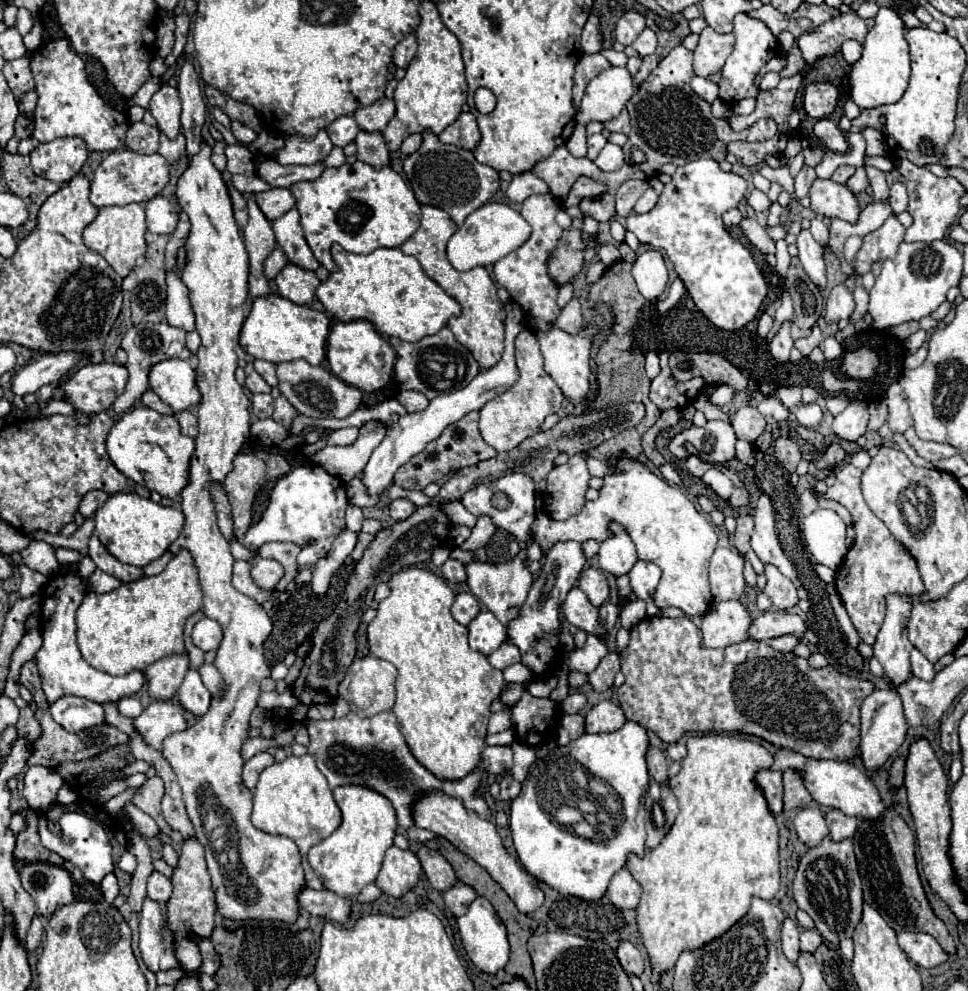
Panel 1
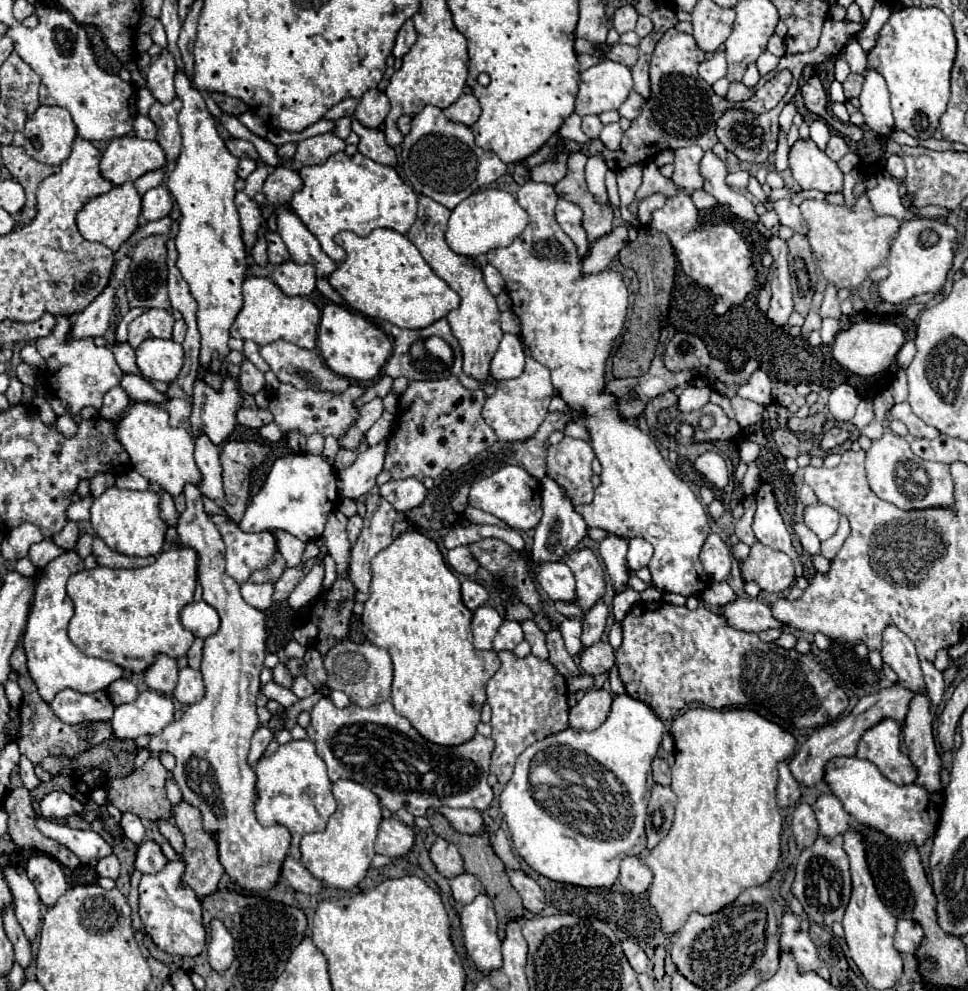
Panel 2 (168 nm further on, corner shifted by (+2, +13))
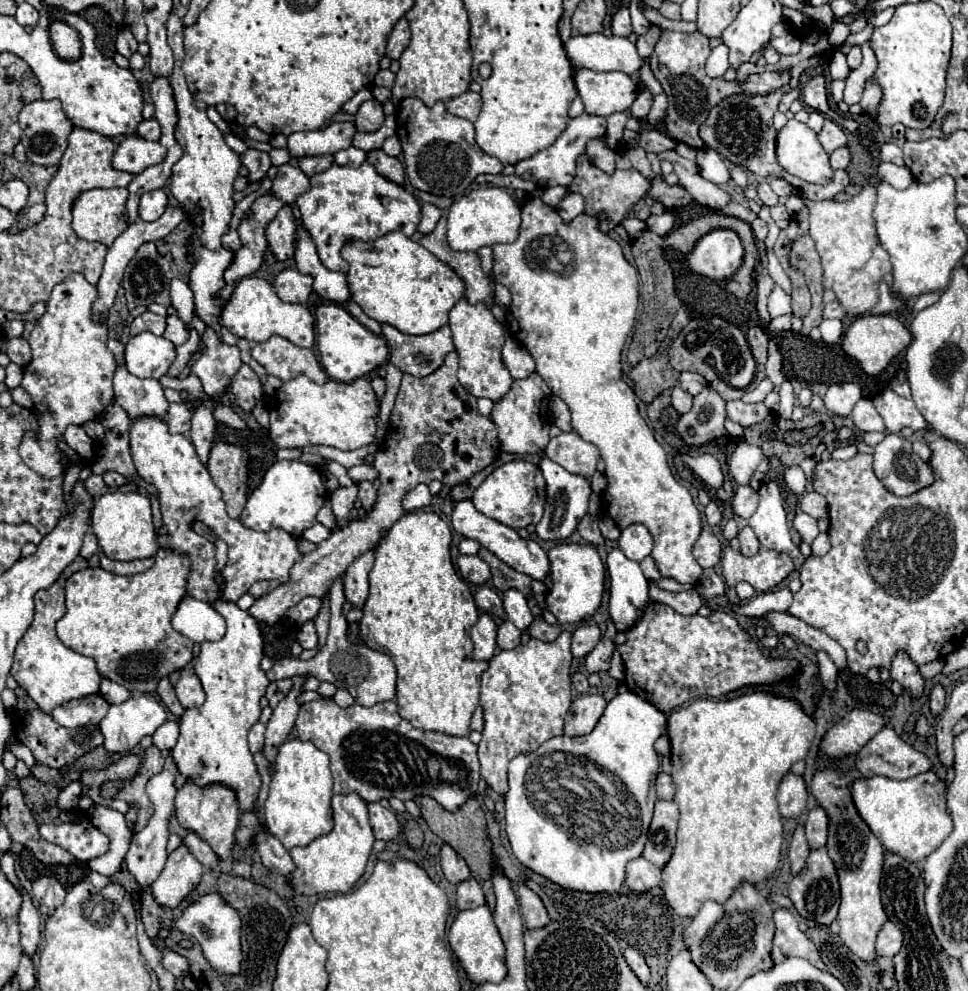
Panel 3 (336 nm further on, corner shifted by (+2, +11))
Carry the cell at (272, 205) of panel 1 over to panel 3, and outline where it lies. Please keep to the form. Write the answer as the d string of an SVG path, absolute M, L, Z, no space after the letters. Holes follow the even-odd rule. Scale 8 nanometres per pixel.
M284 163L278 169L278 175L272 181L272 193L282 199L284 203L294 203L300 193L306 193L310 189L310 179L294 165Z

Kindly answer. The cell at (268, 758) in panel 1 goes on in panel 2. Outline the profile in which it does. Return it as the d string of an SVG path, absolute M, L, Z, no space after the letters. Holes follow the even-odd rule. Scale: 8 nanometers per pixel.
M266 727L256 729L256 733L252 735L250 753L248 753L248 765L250 765L250 767L254 767L254 765L258 763L258 759L264 755L264 751L266 751L268 743L272 741L272 737L274 737L274 733L272 733L272 731L268 731Z

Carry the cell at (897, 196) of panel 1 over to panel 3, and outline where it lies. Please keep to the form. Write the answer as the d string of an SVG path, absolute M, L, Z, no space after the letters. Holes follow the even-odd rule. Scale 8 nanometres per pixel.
M884 143L880 149L880 159L882 161L892 161L896 165L904 165L902 161L902 149L896 143Z

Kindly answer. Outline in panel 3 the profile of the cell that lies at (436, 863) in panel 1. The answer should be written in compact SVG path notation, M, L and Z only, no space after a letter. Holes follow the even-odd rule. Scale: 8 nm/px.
M442 845L440 859L442 859L440 861L442 871L450 883L462 883L470 877L470 869L468 869L466 861L450 845Z

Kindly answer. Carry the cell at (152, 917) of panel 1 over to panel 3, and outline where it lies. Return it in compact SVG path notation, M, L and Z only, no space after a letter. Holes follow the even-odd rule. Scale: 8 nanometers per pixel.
M180 845L176 851L168 855L168 861L152 883L154 899L160 905L176 907L190 893L190 889L200 881L204 867L200 861L188 851L186 845Z

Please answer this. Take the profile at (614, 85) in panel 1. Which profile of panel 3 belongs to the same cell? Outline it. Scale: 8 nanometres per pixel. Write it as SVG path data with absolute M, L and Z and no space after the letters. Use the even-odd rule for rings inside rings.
M580 69L574 81L584 101L584 111L590 115L608 117L618 111L628 111L640 93L632 77L620 71L596 73Z

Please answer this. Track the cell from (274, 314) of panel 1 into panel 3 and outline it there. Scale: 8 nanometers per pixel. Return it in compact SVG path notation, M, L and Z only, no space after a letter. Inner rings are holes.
M244 277L236 285L230 299L224 303L220 321L224 327L228 327L236 337L244 337L254 343L262 343L270 339L272 335L280 335L288 341L292 341L298 347L312 347L314 345L314 317L304 305L292 305L278 299L274 287L258 277Z

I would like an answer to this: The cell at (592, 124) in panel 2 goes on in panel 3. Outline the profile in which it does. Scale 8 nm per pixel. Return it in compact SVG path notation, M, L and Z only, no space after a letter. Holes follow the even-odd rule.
M582 113L580 117L574 117L570 119L566 131L558 137L558 141L554 145L550 145L548 149L524 159L524 161L518 161L514 167L516 167L516 175L520 179L526 179L526 181L532 181L536 183L538 187L554 187L554 185L570 185L576 175L576 160L577 157L585 153L586 143L590 139L600 139L604 137L606 133L606 119L604 117L596 117L596 115L588 115L588 113Z

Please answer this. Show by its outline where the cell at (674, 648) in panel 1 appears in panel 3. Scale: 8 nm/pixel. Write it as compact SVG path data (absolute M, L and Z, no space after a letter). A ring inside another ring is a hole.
M654 601L646 607L644 617L626 631L626 643L618 647L618 653L624 661L628 689L666 715L696 697L720 697L746 685L772 685L798 669L796 661L762 655L752 637L724 611L714 611L710 617L698 613L686 617Z

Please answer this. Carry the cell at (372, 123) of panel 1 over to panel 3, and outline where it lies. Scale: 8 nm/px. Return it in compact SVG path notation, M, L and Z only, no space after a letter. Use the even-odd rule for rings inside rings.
M370 99L364 105L360 105L356 113L356 121L354 121L358 131L372 133L372 131L378 131L382 123L384 123L384 111L376 99Z

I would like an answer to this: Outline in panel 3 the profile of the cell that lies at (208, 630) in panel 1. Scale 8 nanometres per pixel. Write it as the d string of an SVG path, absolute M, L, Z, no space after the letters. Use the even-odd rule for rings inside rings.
M184 597L180 601L178 611L172 617L172 627L194 643L218 641L226 633L222 615L210 603L198 601L194 597Z

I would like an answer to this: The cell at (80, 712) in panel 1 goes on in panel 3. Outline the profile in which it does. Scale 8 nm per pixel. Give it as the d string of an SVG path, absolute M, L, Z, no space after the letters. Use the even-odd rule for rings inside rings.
M88 695L82 699L72 699L62 703L52 711L52 717L62 727L82 727L82 725L98 725L108 713L108 701L102 695Z

